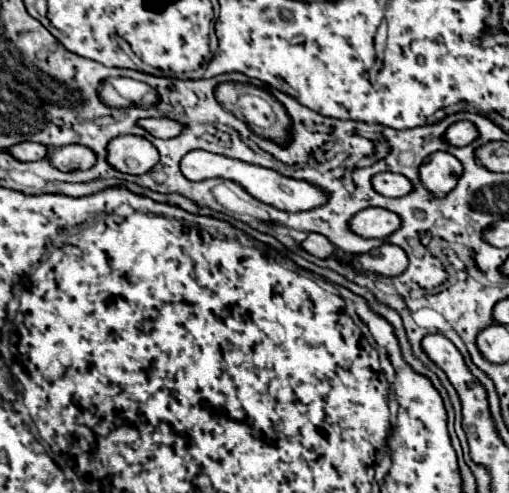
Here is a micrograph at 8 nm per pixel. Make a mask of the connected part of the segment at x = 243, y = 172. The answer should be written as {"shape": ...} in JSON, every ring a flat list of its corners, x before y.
{"shape":[[191,150,181,158,181,172,185,178,199,182,199,180,207,180,207,178,225,178,225,180,233,180,237,184,241,184,253,198,275,206,279,210,287,210,287,212,301,212,301,210,313,210,319,208,323,204,327,204,329,200,329,192,307,182,307,180,295,180,289,176,279,174,277,170,265,168,265,166,255,166,243,160,235,160,223,154,213,154,213,152,205,152,205,150]]}

